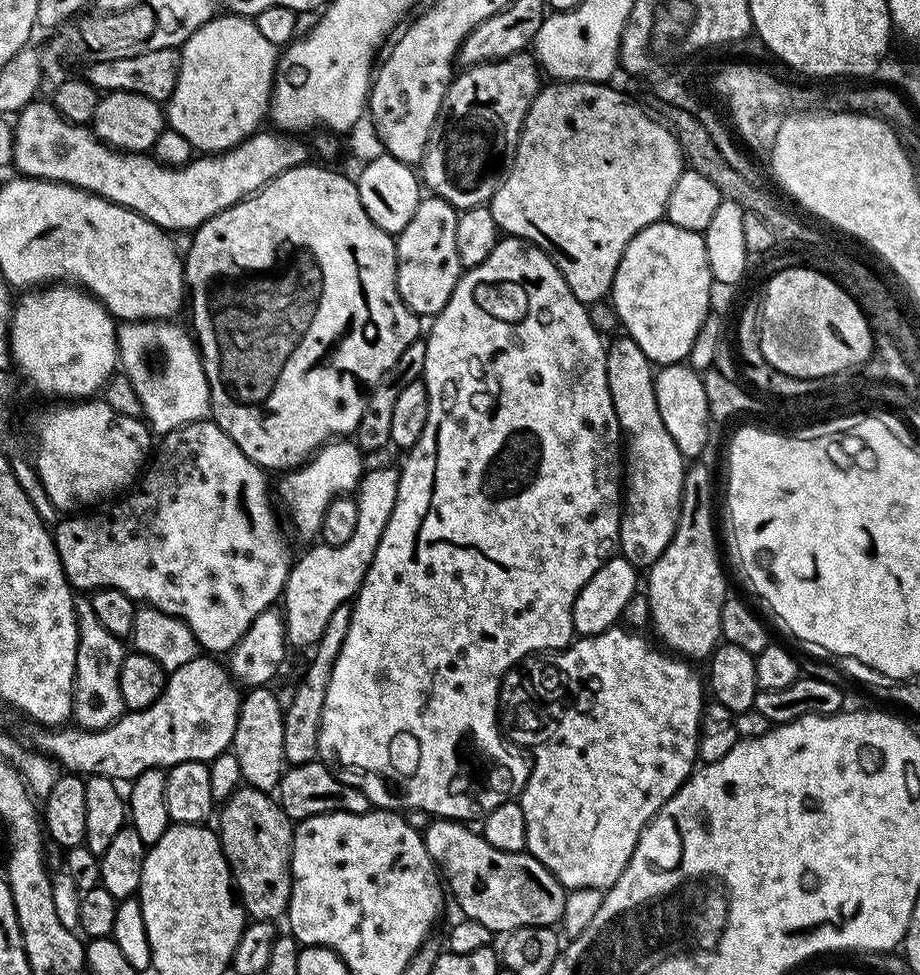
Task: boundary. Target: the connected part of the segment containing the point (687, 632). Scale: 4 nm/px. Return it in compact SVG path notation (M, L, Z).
M704 462L687 465L680 499L680 513L672 541L662 550L662 554L647 569L648 575L648 612L652 615L652 628L669 653L689 661L707 661L721 643L720 619L722 606L729 599L728 584L724 581L724 568L720 565L720 552L716 549L716 520L712 517L712 472Z

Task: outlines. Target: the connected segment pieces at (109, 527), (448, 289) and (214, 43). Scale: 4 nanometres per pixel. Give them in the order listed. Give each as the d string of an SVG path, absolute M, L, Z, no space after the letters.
M211 418L195 420L193 424L163 433L161 440L164 441L161 444L159 441L158 447L151 453L150 463L145 467L138 483L131 491L99 510L92 510L87 514L69 515L57 528L54 528L58 558L62 562L62 570L66 574L68 583L72 585L73 589L113 588L122 590L131 600L147 602L159 612L165 612L186 622L186 626L190 626L194 638L205 653L224 652L223 654L228 654L236 647L242 634L246 634L246 630L250 630L254 618L258 618L258 614L273 607L281 599L294 563L294 552L292 556L292 548L288 545L288 540L284 537L279 522L276 521L276 512L272 509L271 498L268 497L268 480L264 477L267 476L265 469L257 466L250 458L246 458L246 454L242 454L242 450L238 450L238 446L216 425L215 420Z
M428 194L414 210L412 221L395 237L398 294L416 316L435 318L442 306L450 302L450 294L454 294L454 286L462 275L458 242L454 242L457 231L457 208L440 196Z
M217 14L197 30L179 49L180 69L174 94L166 102L166 124L201 153L215 154L247 140L270 112L272 85L276 83L277 45L258 31L255 19L235 14Z

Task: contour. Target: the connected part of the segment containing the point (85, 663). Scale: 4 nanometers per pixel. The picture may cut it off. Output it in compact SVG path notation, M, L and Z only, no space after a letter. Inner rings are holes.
M82 598L76 600L76 625L80 641L76 651L76 682L74 685L74 720L79 727L85 730L95 730L98 728L108 728L119 720L126 711L124 703L124 691L120 688L119 672L122 670L122 664L126 655L126 649L123 648L121 637L110 634L102 622L98 622L98 614L94 614L94 606L91 599Z

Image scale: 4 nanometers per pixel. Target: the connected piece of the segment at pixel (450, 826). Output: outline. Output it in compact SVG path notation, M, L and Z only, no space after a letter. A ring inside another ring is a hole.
M436 818L436 819L433 819L431 822L433 824L430 825L428 829L425 827L423 829L423 832L422 832L422 835L423 835L423 838L424 838L424 845L426 846L426 850L428 851L428 853L432 856L432 859L436 861L436 863L438 865L438 868L439 868L439 871L442 873L443 879L446 881L447 891L450 893L450 896L451 896L450 891L452 891L452 896L453 896L454 899L456 899L457 906L460 907L462 911L464 911L464 912L461 912L461 913L463 913L463 915L465 917L467 917L467 919L477 920L478 922L482 922L482 926L486 926L494 934L507 934L507 933L512 932L516 928L525 928L526 926L546 926L547 928L551 928L553 926L556 926L556 925L560 924L560 919L562 918L562 914L564 913L564 907L566 906L566 890L564 889L564 887L562 885L560 885L560 883L558 882L558 878L554 878L554 874L550 874L550 870L546 870L546 866L542 866L542 862L538 862L532 856L528 855L527 851L523 851L523 852L503 852L502 850L494 850L494 846L490 846L490 842L486 842L484 840L483 835L481 835L481 833L479 831L471 832L471 830L468 829L468 828L471 828L471 827L469 827L469 825L467 823L457 822L457 821L454 821L454 820L445 820L443 818Z

